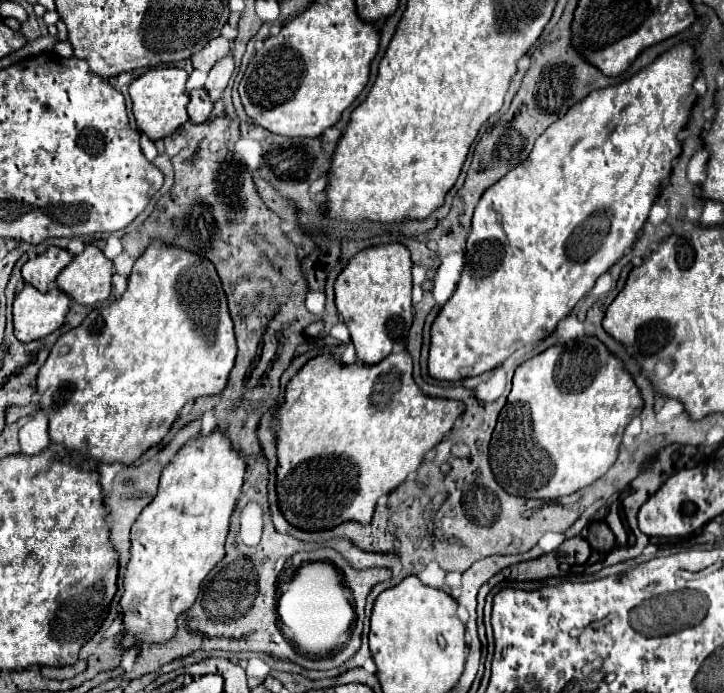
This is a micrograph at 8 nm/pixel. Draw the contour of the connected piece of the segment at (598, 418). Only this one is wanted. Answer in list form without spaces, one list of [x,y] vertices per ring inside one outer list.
[[[585,335],[567,345],[555,345],[521,363],[513,377],[507,405],[499,413],[497,427],[489,443],[489,463],[497,483],[515,497],[557,499],[573,495],[599,477],[615,463],[625,427],[643,409],[643,399],[623,363],[615,359],[597,339]]]

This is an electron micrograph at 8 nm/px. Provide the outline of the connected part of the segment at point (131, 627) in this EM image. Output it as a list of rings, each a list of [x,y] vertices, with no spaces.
[[[215,431],[207,437],[197,437],[193,439],[189,445],[185,445],[177,455],[175,459],[163,469],[161,473],[161,481],[159,481],[159,493],[155,495],[155,499],[139,513],[137,521],[133,523],[131,527],[131,557],[127,561],[127,567],[125,567],[125,577],[123,577],[123,597],[119,601],[121,605],[121,615],[123,615],[123,627],[125,631],[121,633],[121,639],[119,639],[119,645],[123,649],[131,649],[131,647],[139,647],[141,645],[155,645],[155,643],[165,643],[169,639],[175,637],[177,633],[177,619],[179,615],[183,615],[185,611],[191,609],[191,605],[197,601],[197,595],[199,595],[199,589],[201,589],[201,583],[203,579],[207,577],[207,573],[225,557],[225,537],[227,537],[227,531],[229,531],[229,519],[231,519],[231,513],[235,509],[235,501],[237,501],[237,495],[241,491],[241,485],[243,485],[243,477],[245,477],[245,459],[239,457],[239,453],[229,445],[229,439]]]

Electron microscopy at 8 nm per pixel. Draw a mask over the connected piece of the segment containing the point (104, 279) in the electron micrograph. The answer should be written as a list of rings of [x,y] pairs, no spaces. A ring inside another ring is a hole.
[[[87,245],[85,251],[75,255],[69,267],[61,271],[61,275],[57,277],[57,287],[65,291],[71,299],[75,299],[79,305],[93,305],[105,301],[111,295],[111,275],[113,275],[113,263],[103,255],[99,247]]]

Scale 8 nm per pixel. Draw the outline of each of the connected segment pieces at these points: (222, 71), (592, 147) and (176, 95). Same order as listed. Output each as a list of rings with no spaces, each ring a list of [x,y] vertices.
[[[227,55],[223,57],[221,61],[217,61],[213,65],[213,69],[209,71],[209,77],[205,81],[205,91],[209,93],[209,97],[213,101],[219,101],[231,75],[233,75],[233,69],[235,69],[235,61],[233,61],[233,55]]]
[[[681,43],[681,45],[673,47],[671,51],[663,53],[661,57],[657,57],[649,67],[641,69],[631,79],[627,79],[619,85],[589,93],[581,103],[573,105],[573,109],[569,109],[561,119],[557,119],[557,123],[549,125],[543,131],[543,135],[537,137],[533,151],[521,165],[517,165],[513,171],[509,171],[505,177],[501,177],[493,187],[489,187],[485,191],[483,199],[475,207],[473,225],[471,225],[471,233],[467,237],[467,247],[465,247],[465,267],[461,271],[457,289],[455,289],[453,297],[443,305],[441,313],[437,315],[437,319],[431,325],[429,375],[433,379],[463,381],[467,377],[477,377],[477,375],[501,365],[517,349],[521,349],[529,343],[535,343],[535,341],[543,339],[545,335],[551,335],[555,331],[557,323],[571,313],[571,309],[577,305],[579,299],[585,297],[585,293],[595,285],[595,281],[605,271],[609,271],[617,259],[621,259],[625,255],[625,251],[635,243],[639,229],[645,225],[645,221],[649,217],[649,209],[657,199],[657,189],[659,189],[661,179],[669,177],[671,163],[681,153],[677,133],[687,125],[689,109],[693,107],[693,101],[697,99],[697,93],[693,91],[693,83],[697,77],[695,67],[697,67],[697,59],[695,59],[693,47],[689,43]]]
[[[159,67],[159,69],[145,71],[141,77],[137,77],[129,85],[129,95],[133,101],[133,115],[135,115],[137,127],[151,141],[165,139],[165,137],[173,135],[183,123],[189,121],[189,117],[187,117],[189,91],[187,91],[185,83],[187,83],[187,71],[185,69]]]

